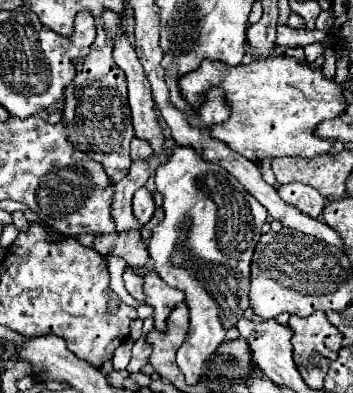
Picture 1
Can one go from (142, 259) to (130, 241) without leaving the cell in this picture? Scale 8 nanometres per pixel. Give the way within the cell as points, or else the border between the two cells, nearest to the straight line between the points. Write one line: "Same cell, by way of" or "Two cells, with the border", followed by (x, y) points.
Same cell, by way of (133, 250)

